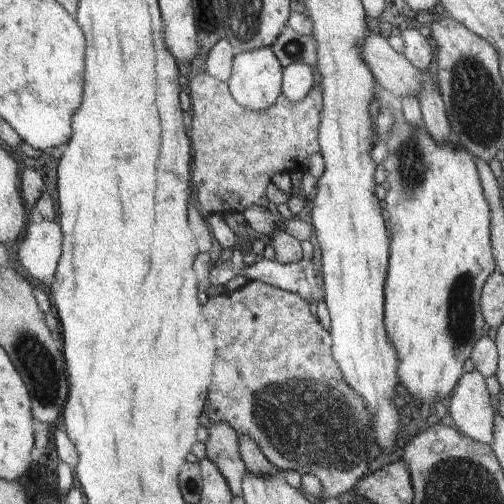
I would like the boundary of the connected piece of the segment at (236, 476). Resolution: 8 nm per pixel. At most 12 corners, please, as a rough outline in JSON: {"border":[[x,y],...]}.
{"border":[[213,424],[207,458],[224,476],[230,493],[242,497],[248,470],[240,458],[239,435]]}

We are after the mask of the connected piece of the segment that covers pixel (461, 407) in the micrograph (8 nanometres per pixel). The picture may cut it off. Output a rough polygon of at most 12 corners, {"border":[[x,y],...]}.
{"border":[[464,373],[448,400],[460,433],[490,445],[495,411],[484,379]]}

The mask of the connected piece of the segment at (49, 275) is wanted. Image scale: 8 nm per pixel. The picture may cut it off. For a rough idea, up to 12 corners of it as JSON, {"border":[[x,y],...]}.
{"border":[[54,221],[28,222],[18,258],[30,276],[52,284],[63,232]]}

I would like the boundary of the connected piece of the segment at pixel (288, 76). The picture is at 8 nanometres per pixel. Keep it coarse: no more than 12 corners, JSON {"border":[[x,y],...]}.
{"border":[[313,67],[283,68],[281,94],[293,103],[314,87]]}

